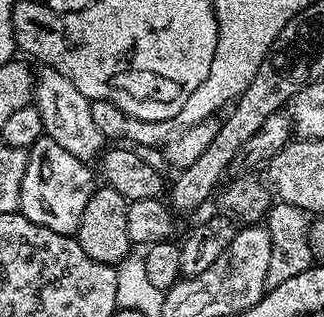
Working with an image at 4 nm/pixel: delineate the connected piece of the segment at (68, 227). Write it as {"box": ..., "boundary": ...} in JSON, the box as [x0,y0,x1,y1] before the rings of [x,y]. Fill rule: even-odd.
{"box":[20,137,95,235],"boundary":[[[52,137],[38,138],[28,152],[29,164],[23,173],[20,214],[35,225],[43,225],[60,235],[73,235],[83,221],[87,201],[91,201],[95,190],[90,164],[63,149]]]}

